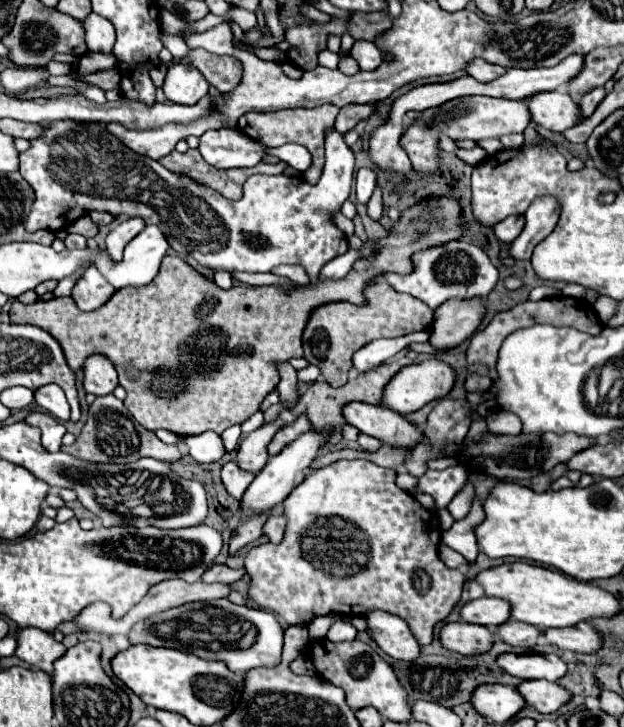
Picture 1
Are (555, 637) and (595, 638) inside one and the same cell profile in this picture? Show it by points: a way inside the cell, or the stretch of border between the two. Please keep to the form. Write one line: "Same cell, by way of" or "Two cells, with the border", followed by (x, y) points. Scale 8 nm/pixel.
Same cell, by way of (575, 635)

